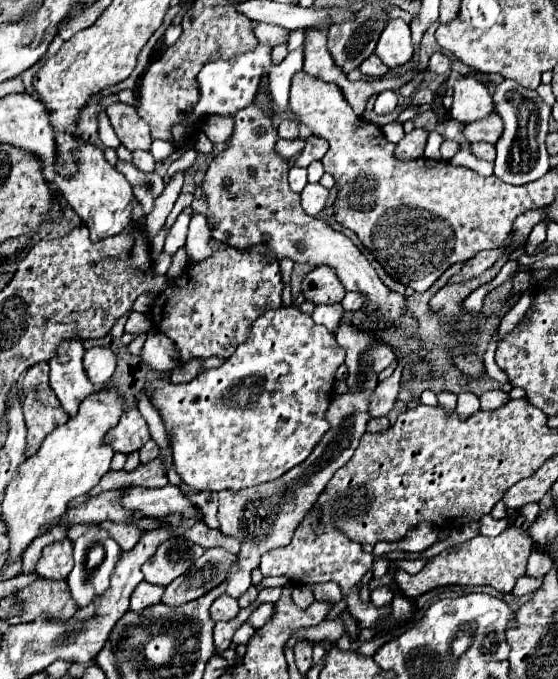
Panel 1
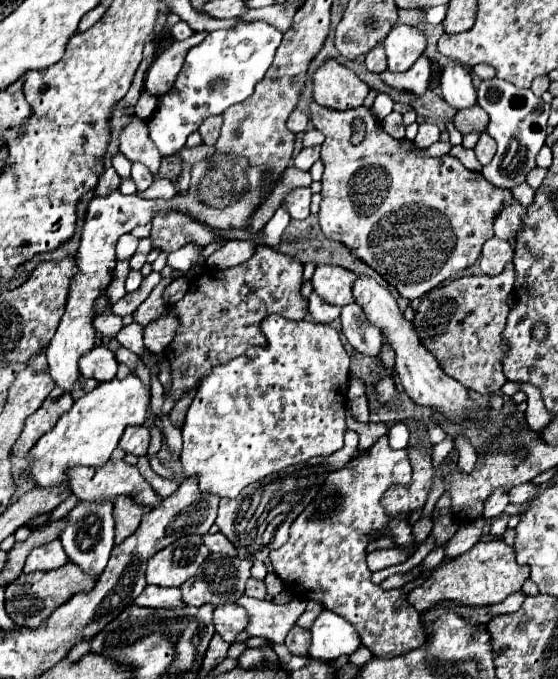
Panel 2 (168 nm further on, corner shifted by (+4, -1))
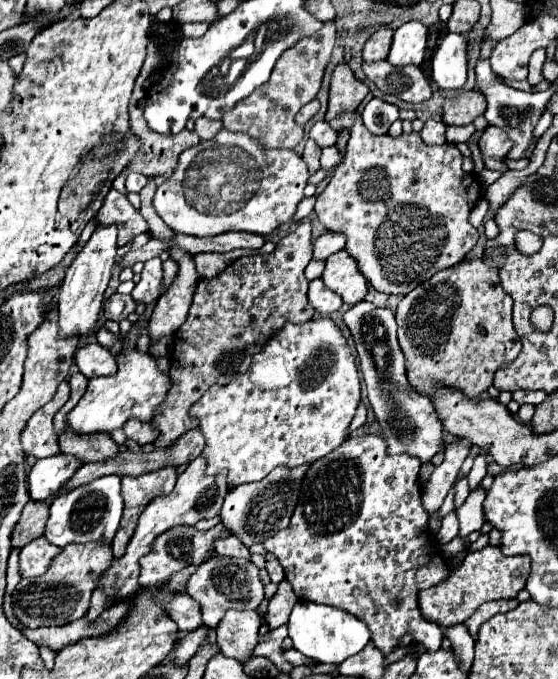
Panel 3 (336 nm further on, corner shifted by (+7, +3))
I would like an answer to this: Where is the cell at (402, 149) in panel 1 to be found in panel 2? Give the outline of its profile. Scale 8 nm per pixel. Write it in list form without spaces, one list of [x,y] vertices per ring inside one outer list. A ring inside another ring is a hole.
[[[422,123],[420,129],[418,129],[418,135],[414,139],[414,143],[420,147],[420,149],[426,149],[430,145],[434,145],[436,141],[440,141],[440,129],[436,123]]]

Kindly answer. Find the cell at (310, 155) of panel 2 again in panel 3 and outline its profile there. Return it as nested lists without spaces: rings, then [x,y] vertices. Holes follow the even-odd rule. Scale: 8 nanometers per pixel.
[[[309,139],[307,145],[305,145],[305,151],[303,151],[303,161],[305,161],[307,167],[309,167],[309,173],[319,171],[319,155],[321,155],[319,145],[317,145],[313,139]]]

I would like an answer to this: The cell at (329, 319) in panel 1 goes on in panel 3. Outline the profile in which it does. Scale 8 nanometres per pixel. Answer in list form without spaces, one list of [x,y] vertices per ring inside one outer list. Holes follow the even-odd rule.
[[[319,279],[309,283],[309,303],[321,315],[331,315],[331,313],[339,311],[339,307],[343,305],[341,297],[337,293],[329,291]]]

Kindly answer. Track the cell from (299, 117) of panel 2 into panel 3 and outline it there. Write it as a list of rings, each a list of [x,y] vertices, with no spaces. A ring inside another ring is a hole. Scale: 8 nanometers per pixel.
[[[313,99],[313,101],[309,101],[307,105],[303,105],[303,109],[295,115],[295,121],[299,123],[299,125],[305,125],[315,113],[317,113],[317,109],[319,109],[319,101],[317,99]]]

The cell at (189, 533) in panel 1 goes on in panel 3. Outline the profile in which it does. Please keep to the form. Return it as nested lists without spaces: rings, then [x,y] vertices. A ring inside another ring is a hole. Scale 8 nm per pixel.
[[[233,535],[223,537],[223,539],[217,539],[217,541],[213,543],[213,547],[215,547],[215,553],[217,553],[217,555],[243,557],[243,559],[249,559],[249,557],[251,557],[249,549],[243,547],[243,543],[241,543],[237,537],[233,537]]]

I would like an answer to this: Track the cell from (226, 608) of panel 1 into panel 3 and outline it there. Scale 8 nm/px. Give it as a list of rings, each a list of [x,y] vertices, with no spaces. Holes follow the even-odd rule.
[[[229,609],[225,613],[221,625],[217,625],[217,645],[225,657],[233,657],[245,663],[257,641],[259,641],[259,627],[261,619],[257,611],[235,611]]]

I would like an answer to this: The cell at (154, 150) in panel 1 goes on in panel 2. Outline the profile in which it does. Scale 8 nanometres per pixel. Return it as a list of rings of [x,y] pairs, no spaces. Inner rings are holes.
[[[256,19],[250,23],[238,21],[232,29],[212,31],[200,45],[192,47],[172,91],[160,99],[156,113],[148,119],[150,139],[160,153],[164,157],[174,155],[184,147],[186,137],[198,131],[206,117],[220,115],[230,105],[248,99],[254,93],[256,83],[264,79],[268,65],[272,65],[280,41],[282,33],[274,25]]]

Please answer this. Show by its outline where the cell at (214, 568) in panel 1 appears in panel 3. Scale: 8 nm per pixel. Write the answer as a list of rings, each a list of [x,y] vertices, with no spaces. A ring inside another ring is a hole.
[[[213,555],[203,561],[187,581],[187,595],[199,601],[203,623],[211,629],[217,627],[227,609],[257,609],[263,601],[263,585],[257,577],[257,567],[247,559],[233,559]]]

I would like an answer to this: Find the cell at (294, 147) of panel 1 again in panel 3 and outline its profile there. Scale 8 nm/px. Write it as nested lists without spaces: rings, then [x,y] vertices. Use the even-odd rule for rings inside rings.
[[[317,121],[317,123],[311,127],[309,137],[311,137],[319,147],[327,147],[327,145],[335,145],[335,141],[337,141],[337,131],[333,131],[327,121]]]

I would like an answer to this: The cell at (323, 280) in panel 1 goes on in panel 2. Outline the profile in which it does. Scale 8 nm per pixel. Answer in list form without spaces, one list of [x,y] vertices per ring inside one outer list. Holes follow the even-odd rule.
[[[318,265],[312,277],[314,291],[324,301],[330,301],[330,305],[340,305],[340,307],[354,303],[354,295],[352,295],[354,281],[356,275],[338,265]]]

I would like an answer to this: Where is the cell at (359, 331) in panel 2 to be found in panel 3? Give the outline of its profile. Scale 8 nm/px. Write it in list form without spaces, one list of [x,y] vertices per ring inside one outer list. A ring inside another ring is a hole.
[[[369,301],[355,303],[345,315],[359,359],[361,373],[367,385],[369,403],[375,411],[379,425],[383,427],[381,437],[387,441],[389,453],[407,453],[421,461],[429,461],[443,445],[443,425],[433,413],[433,403],[425,395],[415,395],[405,377],[405,357],[397,343],[397,323],[391,309],[379,309]]]

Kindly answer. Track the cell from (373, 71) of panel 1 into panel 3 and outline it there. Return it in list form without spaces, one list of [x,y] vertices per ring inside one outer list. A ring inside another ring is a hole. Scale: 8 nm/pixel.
[[[383,27],[379,31],[375,31],[369,41],[363,47],[363,61],[365,63],[375,63],[381,59],[387,59],[389,47],[391,47],[391,39],[393,39],[393,29]]]

